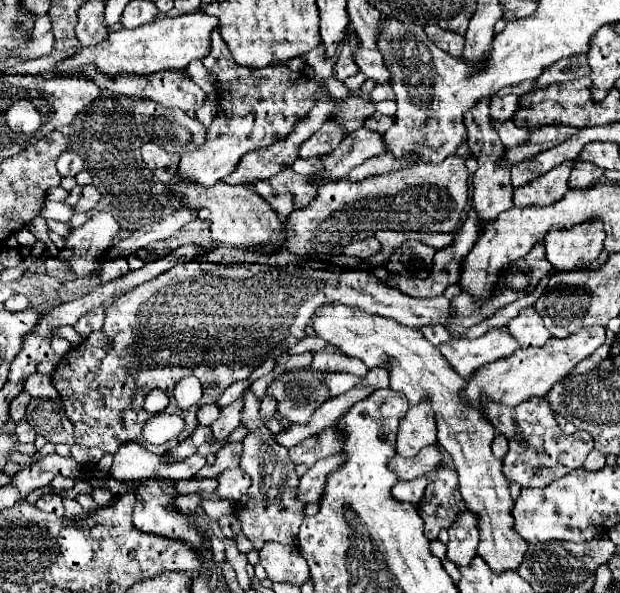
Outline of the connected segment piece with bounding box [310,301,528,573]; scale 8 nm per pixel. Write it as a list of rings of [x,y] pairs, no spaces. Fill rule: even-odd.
[[[332,301],[316,309],[310,325],[316,337],[338,345],[346,355],[362,359],[368,367],[378,367],[380,363],[388,361],[390,387],[394,391],[402,391],[408,397],[410,405],[418,405],[424,399],[430,401],[436,415],[438,443],[454,459],[454,467],[460,477],[462,499],[470,511],[480,515],[478,555],[496,573],[516,569],[528,549],[528,543],[514,531],[514,519],[510,513],[514,505],[508,489],[510,483],[508,479],[504,479],[500,461],[492,455],[490,449],[496,429],[492,427],[492,423],[482,419],[478,409],[468,407],[464,399],[460,399],[460,389],[466,385],[466,381],[456,375],[456,371],[448,365],[440,351],[432,343],[428,343],[418,329],[404,327],[392,319],[368,315],[366,311]]]

